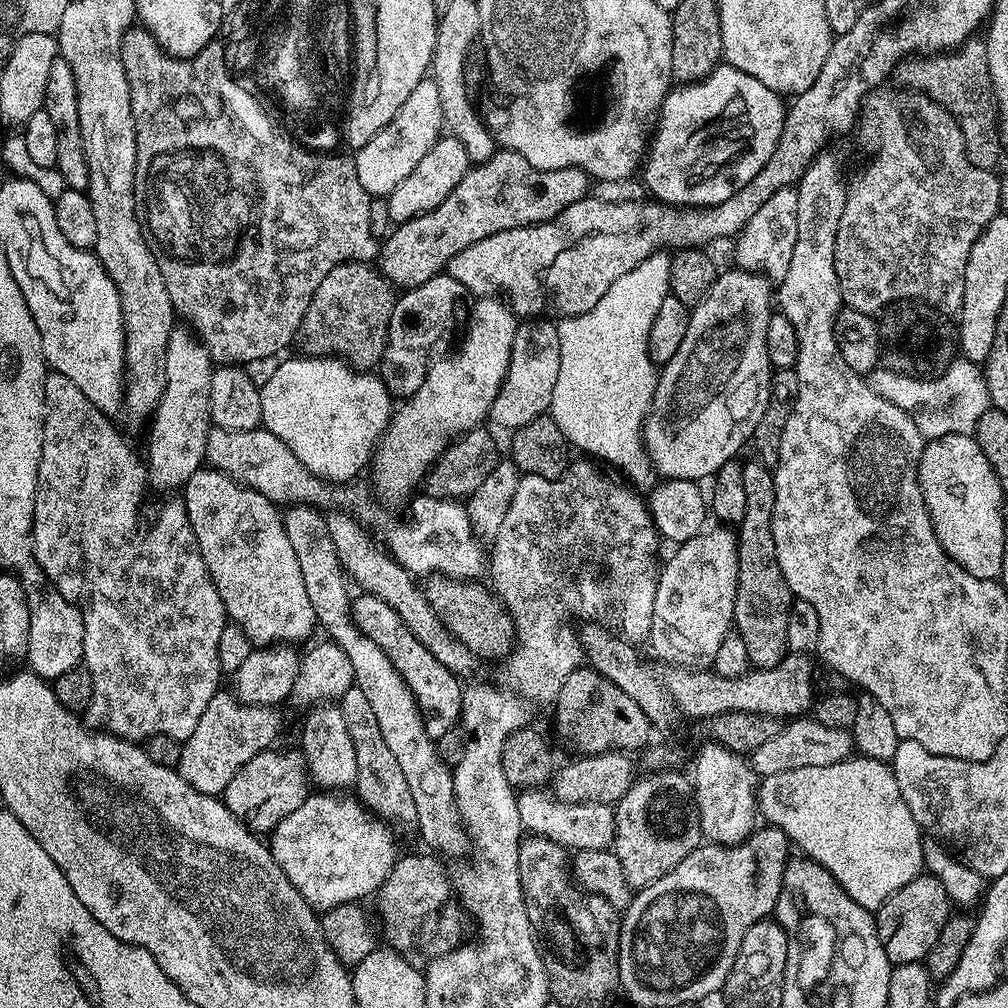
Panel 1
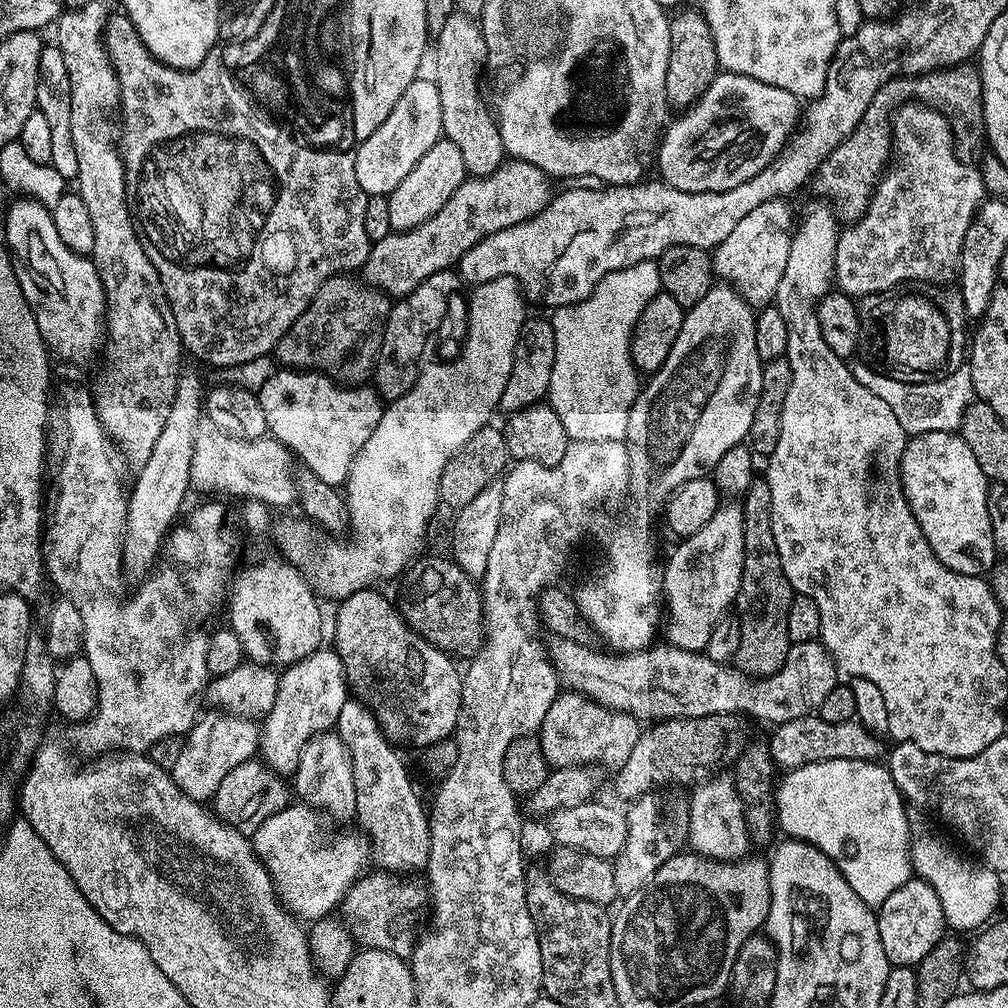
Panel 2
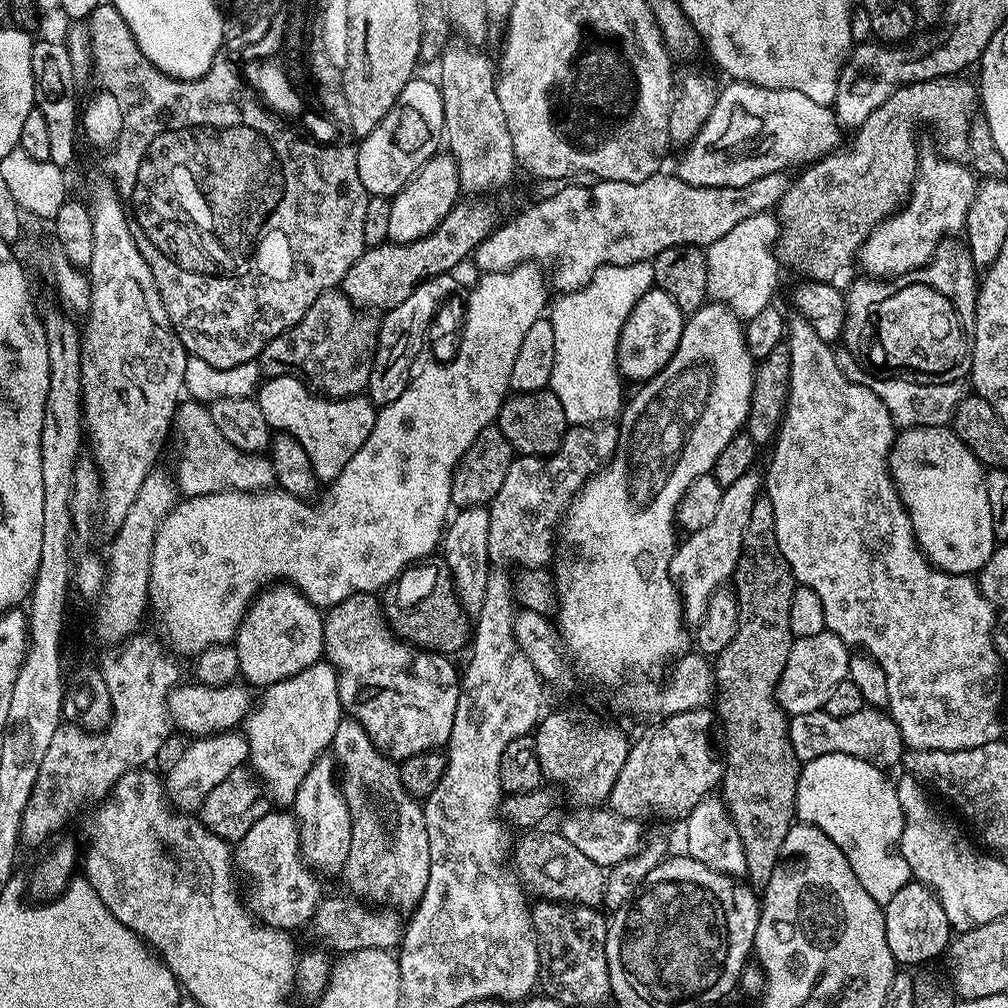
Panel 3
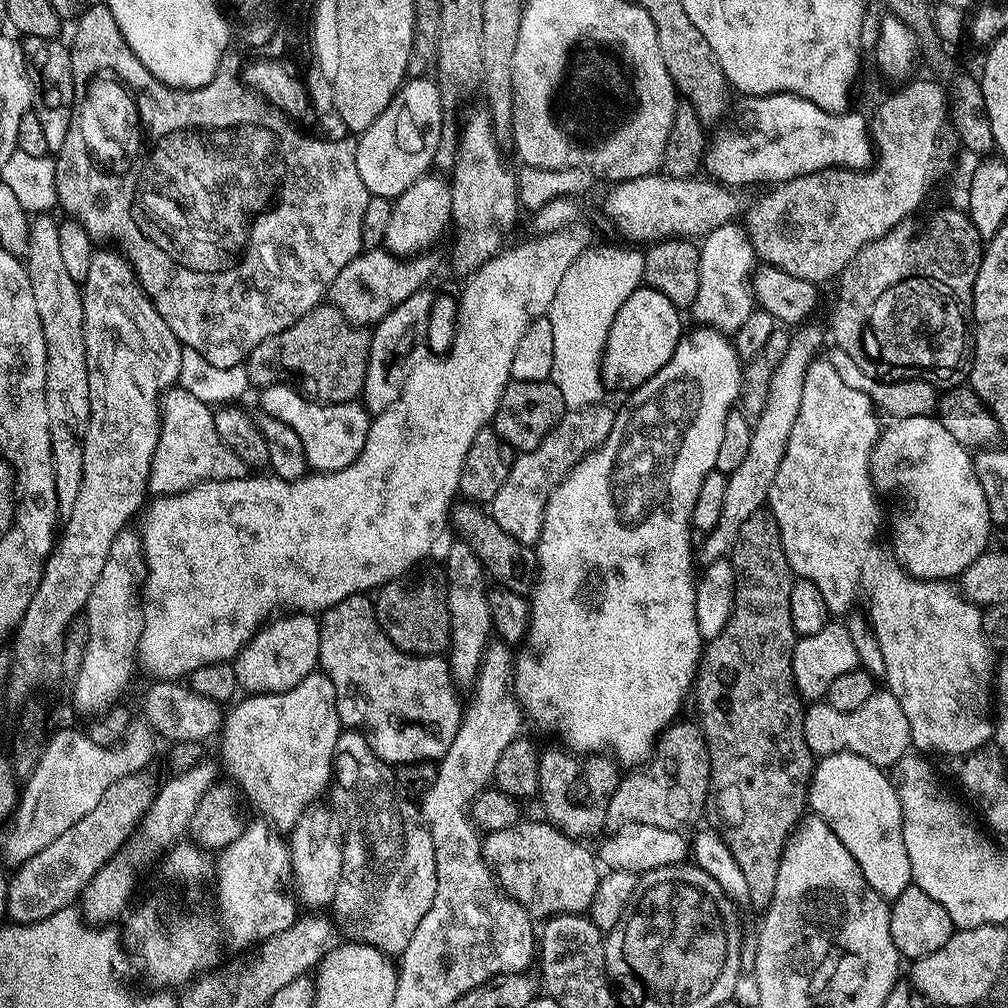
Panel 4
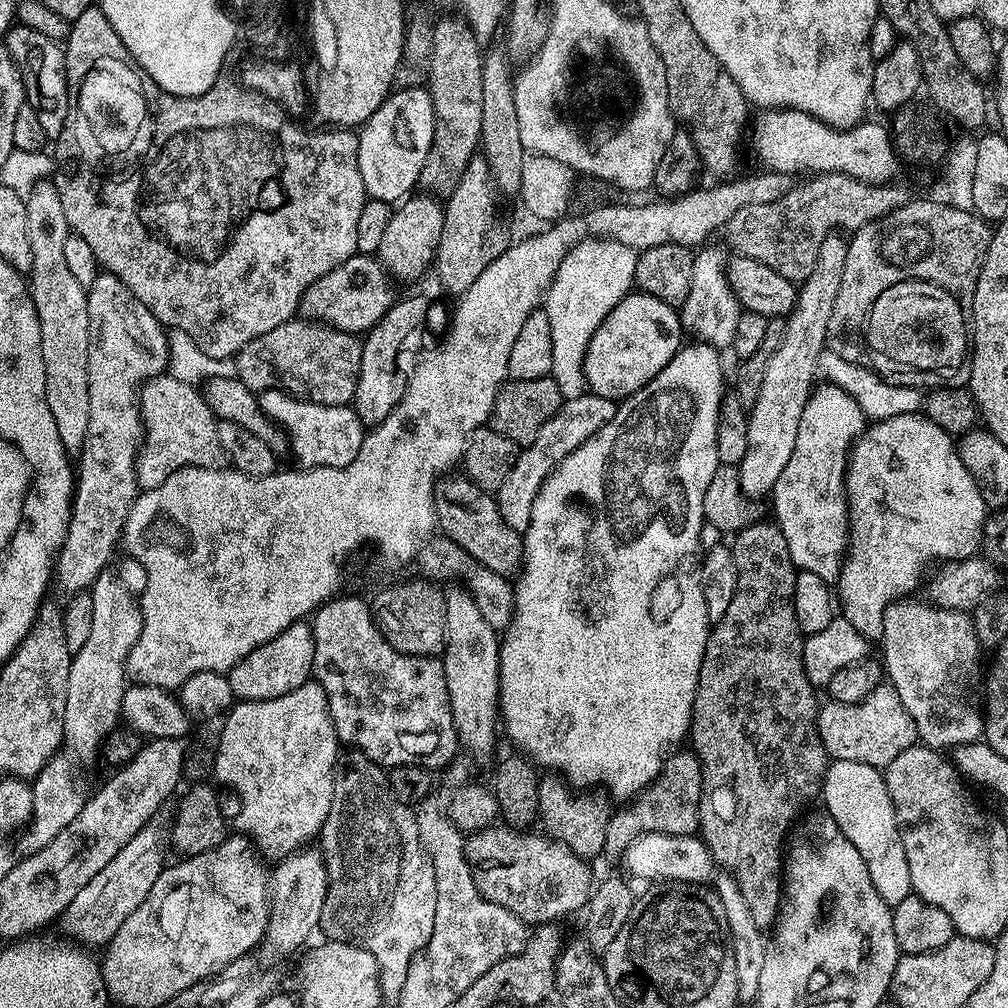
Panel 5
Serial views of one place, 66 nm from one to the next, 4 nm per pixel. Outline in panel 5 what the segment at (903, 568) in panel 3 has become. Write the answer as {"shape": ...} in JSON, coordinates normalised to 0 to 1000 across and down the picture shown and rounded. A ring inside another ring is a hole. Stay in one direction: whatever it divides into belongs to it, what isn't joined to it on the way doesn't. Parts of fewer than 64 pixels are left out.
{"shape":[[[820,379],[814,382],[807,384],[800,407],[796,407],[784,458],[764,489],[765,511],[780,534],[780,542],[784,542],[784,554],[791,564],[829,577],[842,542],[841,490],[837,486],[841,450],[859,424],[859,414],[839,387]],[[893,593],[881,600],[877,607],[877,651],[875,658],[880,678],[895,692],[903,708],[912,737],[930,744],[943,744],[952,738],[973,733],[976,728],[976,703],[974,701],[974,641],[968,632],[963,610],[959,607],[931,603],[928,599],[906,593]]]}

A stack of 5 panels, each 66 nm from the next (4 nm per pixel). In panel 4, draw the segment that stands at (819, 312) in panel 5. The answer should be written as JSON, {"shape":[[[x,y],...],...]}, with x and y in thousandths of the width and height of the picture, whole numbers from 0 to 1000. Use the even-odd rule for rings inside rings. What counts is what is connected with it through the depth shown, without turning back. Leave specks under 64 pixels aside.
{"shape":[[[802,319],[791,324],[785,330],[786,338],[780,347],[779,354],[768,367],[768,375],[764,377],[764,392],[760,397],[760,407],[750,421],[746,422],[746,438],[736,462],[720,472],[718,478],[718,498],[716,510],[706,527],[697,533],[698,541],[693,541],[692,552],[698,555],[699,561],[709,556],[719,555],[725,549],[732,534],[732,526],[744,510],[759,503],[764,490],[764,482],[768,482],[768,470],[772,470],[772,462],[776,459],[776,450],[780,450],[780,438],[784,438],[784,427],[788,427],[788,418],[792,415],[792,402],[796,399],[796,379],[800,375],[800,367],[806,362],[813,340],[819,337],[819,329]]]}

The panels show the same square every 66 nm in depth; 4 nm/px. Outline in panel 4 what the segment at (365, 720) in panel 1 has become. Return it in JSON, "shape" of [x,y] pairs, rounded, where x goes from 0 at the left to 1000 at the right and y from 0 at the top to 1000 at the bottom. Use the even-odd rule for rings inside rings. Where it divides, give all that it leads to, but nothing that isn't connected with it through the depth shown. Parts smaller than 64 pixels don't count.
{"shape":[[[348,724],[338,725],[335,736],[333,737],[333,752],[327,775],[327,790],[328,786],[329,795],[327,795],[327,801],[333,813],[337,815],[337,830],[341,832],[339,835],[338,871],[334,877],[334,883],[331,885],[331,891],[327,898],[328,908],[342,922],[345,920],[353,928],[350,930],[356,936],[371,938],[375,943],[384,946],[386,949],[396,949],[397,945],[403,942],[403,938],[407,935],[411,923],[415,923],[415,915],[419,915],[419,911],[423,911],[423,903],[427,903],[427,899],[431,899],[431,887],[435,883],[433,856],[431,855],[431,835],[425,826],[424,817],[419,813],[418,803],[414,799],[412,802],[409,799],[412,797],[406,791],[402,790],[398,786],[397,781],[393,779],[393,768],[390,759],[384,758],[379,752],[375,752],[371,748],[371,744],[367,744],[367,736],[363,736],[363,732],[358,726],[350,726]]]}

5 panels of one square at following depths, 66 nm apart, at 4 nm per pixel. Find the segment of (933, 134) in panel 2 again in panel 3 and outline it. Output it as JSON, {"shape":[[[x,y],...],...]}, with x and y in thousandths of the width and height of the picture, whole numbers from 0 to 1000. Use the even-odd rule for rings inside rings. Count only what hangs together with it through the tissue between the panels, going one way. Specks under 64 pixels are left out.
{"shape":[[[914,146],[909,160],[909,176],[905,188],[896,203],[883,214],[878,214],[867,224],[864,232],[857,237],[857,242],[851,251],[853,270],[858,275],[878,276],[877,274],[895,274],[899,270],[908,271],[918,265],[921,259],[929,253],[930,246],[936,243],[938,236],[951,231],[958,220],[958,212],[962,208],[962,200],[968,191],[970,179],[963,166],[950,159],[939,159],[932,150]]]}

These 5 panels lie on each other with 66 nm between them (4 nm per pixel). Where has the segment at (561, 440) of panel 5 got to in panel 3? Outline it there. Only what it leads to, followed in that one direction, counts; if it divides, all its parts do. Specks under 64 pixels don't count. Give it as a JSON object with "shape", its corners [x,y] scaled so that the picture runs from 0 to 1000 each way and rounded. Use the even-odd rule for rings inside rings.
{"shape":[[[607,419],[594,421],[576,421],[564,424],[558,435],[554,446],[549,452],[517,452],[509,455],[506,466],[502,466],[502,474],[498,478],[498,486],[490,490],[487,500],[483,501],[486,514],[486,530],[484,531],[484,559],[489,564],[504,563],[512,560],[516,563],[539,563],[550,556],[550,541],[554,536],[553,521],[563,507],[567,493],[574,488],[587,469],[596,463],[597,458],[606,456],[611,449],[611,439],[615,434],[614,424]]]}

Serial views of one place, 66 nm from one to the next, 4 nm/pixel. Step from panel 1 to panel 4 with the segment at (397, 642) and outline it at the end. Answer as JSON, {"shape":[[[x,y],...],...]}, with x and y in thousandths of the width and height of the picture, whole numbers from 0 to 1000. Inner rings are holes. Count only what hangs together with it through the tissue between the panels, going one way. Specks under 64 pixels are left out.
{"shape":[[[364,590],[339,593],[327,601],[316,612],[317,617],[317,658],[316,666],[327,673],[333,689],[333,703],[338,719],[350,726],[358,726],[367,736],[367,744],[384,758],[396,760],[428,754],[436,756],[440,753],[446,736],[456,723],[458,694],[452,691],[454,681],[448,675],[443,654],[439,650],[411,651],[401,647],[379,625],[373,612],[372,598]]]}

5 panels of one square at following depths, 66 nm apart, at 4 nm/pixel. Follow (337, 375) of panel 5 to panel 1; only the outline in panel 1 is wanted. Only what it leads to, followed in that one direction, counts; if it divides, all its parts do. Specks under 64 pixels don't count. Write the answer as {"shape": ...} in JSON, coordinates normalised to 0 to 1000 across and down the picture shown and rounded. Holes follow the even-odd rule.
{"shape":[[[346,258],[344,262],[331,264],[323,276],[319,276],[315,288],[308,296],[308,304],[298,320],[296,330],[297,348],[303,353],[331,353],[355,369],[372,366],[381,356],[387,312],[391,312],[391,304],[395,297],[394,287],[377,271],[376,265],[365,260]]]}

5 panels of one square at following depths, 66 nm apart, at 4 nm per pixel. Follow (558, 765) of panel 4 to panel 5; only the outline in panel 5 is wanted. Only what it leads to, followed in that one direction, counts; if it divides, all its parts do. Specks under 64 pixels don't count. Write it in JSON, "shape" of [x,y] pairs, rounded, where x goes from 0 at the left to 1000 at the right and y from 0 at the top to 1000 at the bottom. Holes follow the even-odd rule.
{"shape":[[[540,768],[536,770],[536,779],[534,780],[535,816],[537,818],[540,816],[539,824],[547,829],[549,833],[565,839],[565,843],[569,843],[569,847],[574,849],[588,851],[587,849],[592,848],[594,850],[598,846],[599,836],[601,835],[601,819],[609,805],[608,799],[605,800],[603,797],[605,797],[605,791],[602,785],[572,784],[555,768]]]}

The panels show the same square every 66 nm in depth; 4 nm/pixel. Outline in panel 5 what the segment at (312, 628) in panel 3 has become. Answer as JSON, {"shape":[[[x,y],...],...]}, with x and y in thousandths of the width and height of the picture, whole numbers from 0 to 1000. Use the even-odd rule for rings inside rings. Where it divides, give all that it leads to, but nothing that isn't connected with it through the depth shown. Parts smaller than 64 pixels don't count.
{"shape":[[[295,617],[268,633],[268,637],[248,645],[248,649],[244,649],[244,653],[240,653],[240,657],[233,659],[224,670],[235,695],[267,694],[280,692],[280,688],[288,688],[288,685],[296,685],[296,681],[307,678],[311,657],[309,618]]]}

